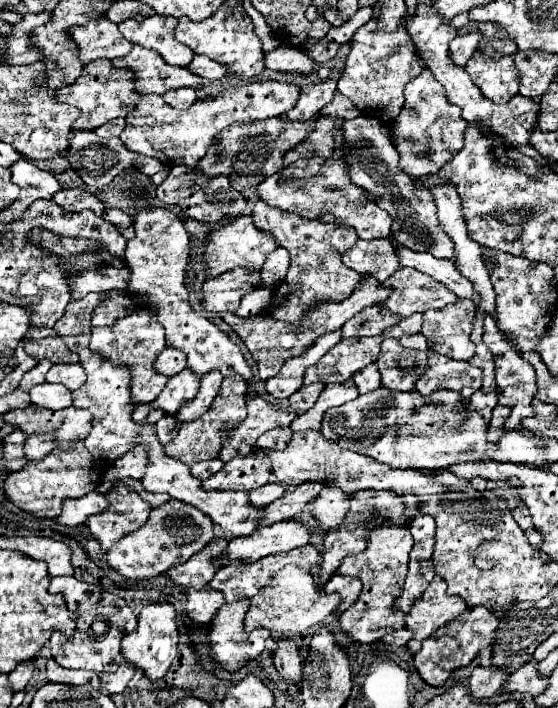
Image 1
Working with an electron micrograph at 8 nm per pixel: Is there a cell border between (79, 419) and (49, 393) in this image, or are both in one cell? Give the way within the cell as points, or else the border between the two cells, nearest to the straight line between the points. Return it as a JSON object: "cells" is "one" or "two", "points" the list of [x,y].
{"cells":"two","points":[[31,403],[50,410],[61,410],[62,408],[67,408],[68,406],[73,405]]}

